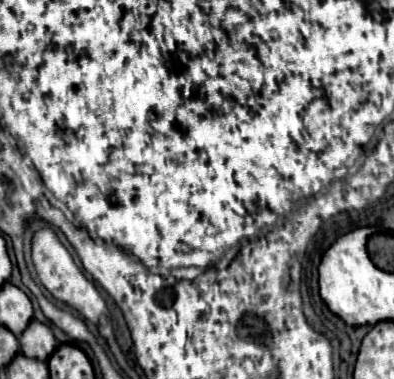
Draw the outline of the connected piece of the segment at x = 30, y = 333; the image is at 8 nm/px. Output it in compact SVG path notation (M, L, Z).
M33 319L27 325L27 329L21 333L19 345L21 345L23 355L39 359L39 361L47 361L53 355L57 341L53 337L53 331L47 325Z

